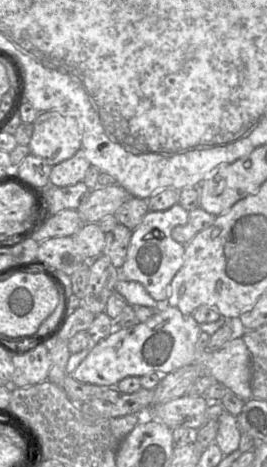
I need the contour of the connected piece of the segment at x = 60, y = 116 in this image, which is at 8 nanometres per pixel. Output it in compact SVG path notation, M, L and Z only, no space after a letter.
M41 111L33 122L30 153L50 166L71 158L81 147L80 123L64 111Z

